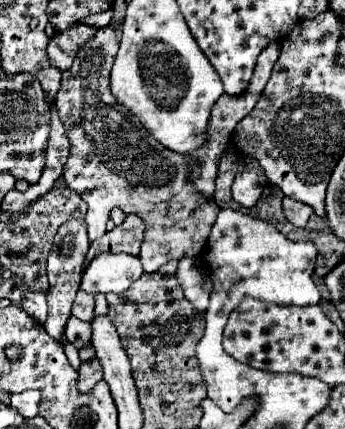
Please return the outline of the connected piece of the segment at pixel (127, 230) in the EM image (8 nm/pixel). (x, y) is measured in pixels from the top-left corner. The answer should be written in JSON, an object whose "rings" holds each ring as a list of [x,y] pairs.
{"rings":[[[127,215],[121,225],[117,225],[113,231],[105,233],[101,239],[91,243],[91,247],[87,251],[87,257],[83,261],[83,269],[89,265],[89,259],[93,259],[95,255],[105,253],[105,251],[139,255],[139,245],[143,241],[143,231],[145,231],[145,223],[141,221],[141,217]]]}

